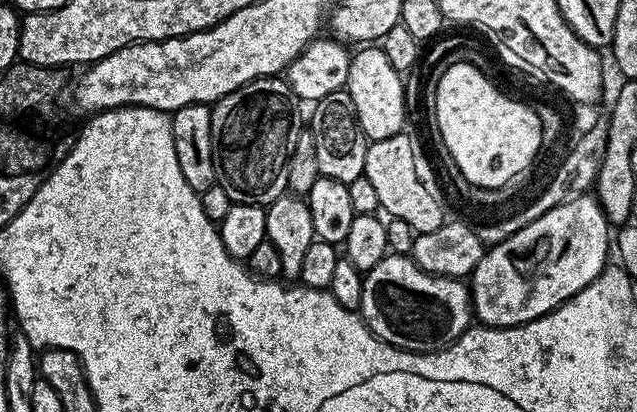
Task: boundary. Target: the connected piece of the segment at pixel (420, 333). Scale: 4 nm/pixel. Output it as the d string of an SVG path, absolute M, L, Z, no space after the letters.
M408 255L386 256L364 273L362 303L358 312L375 337L390 343L396 349L409 349L412 353L436 353L439 349L452 345L474 321L469 286L455 277L433 277L432 274L419 269Z

